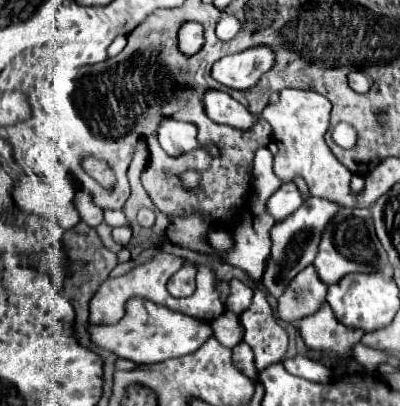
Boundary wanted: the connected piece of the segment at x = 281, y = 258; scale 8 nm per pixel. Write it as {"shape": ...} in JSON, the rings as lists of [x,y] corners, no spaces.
{"shape":[[[309,196],[299,210],[295,210],[287,218],[283,218],[283,220],[273,224],[273,228],[269,230],[271,256],[269,256],[265,274],[263,274],[263,286],[265,286],[265,292],[271,298],[279,298],[283,294],[283,288],[289,286],[289,282],[305,266],[309,266],[313,262],[313,258],[317,254],[317,242],[319,242],[321,230],[325,230],[325,222],[329,222],[329,218],[333,218],[335,210],[339,210],[337,204],[333,204],[329,200],[323,200],[323,198]]]}

